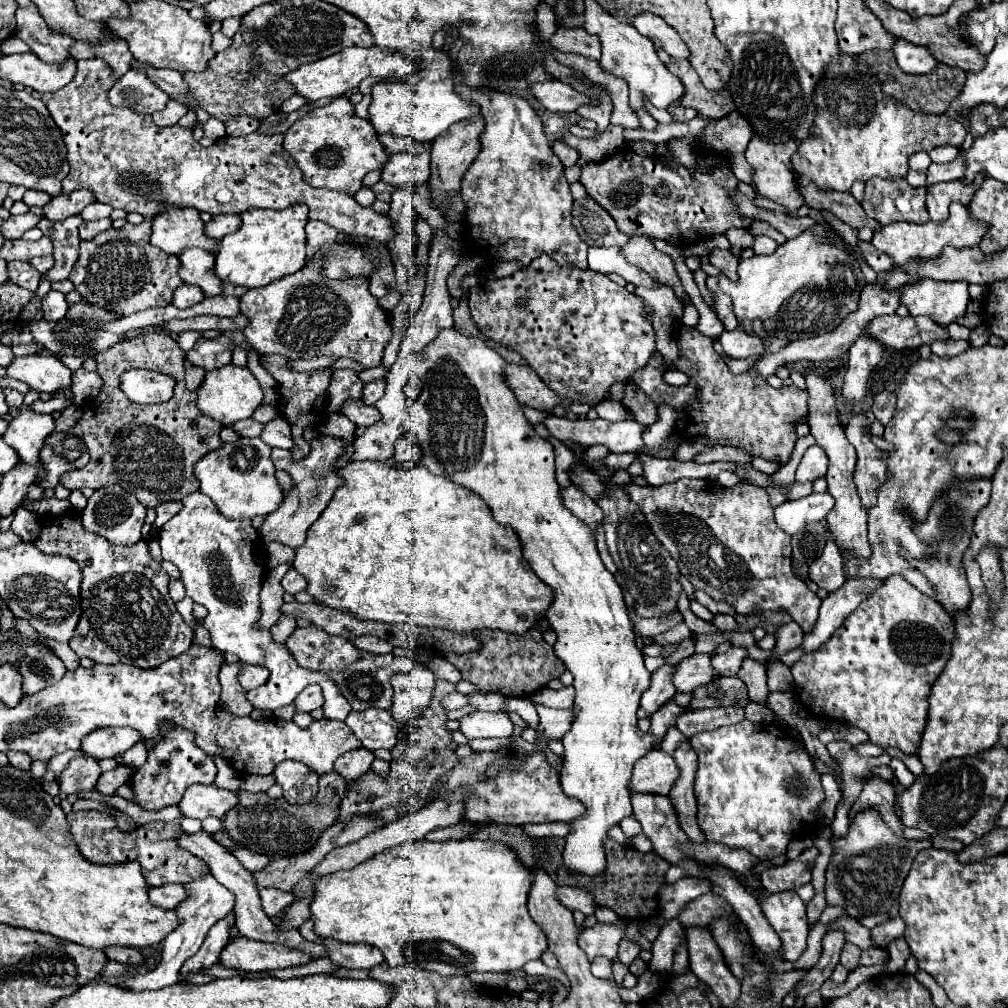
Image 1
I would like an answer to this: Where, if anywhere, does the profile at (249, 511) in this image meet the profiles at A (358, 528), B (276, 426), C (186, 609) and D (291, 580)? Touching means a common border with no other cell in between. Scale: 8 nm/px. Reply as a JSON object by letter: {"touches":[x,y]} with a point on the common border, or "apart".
{"A":"apart","B":{"touches":[264,442]},"C":"apart","D":"apart"}

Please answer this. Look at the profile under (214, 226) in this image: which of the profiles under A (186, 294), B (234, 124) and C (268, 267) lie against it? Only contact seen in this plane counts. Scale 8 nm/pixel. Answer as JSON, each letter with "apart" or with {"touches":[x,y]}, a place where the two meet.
{"A":"apart","B":"apart","C":{"touches":[233,231]}}

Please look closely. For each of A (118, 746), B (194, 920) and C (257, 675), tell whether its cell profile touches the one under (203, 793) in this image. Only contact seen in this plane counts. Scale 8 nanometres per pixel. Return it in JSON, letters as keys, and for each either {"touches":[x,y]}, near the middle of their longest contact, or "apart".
{"A":"apart","B":"apart","C":"apart"}

